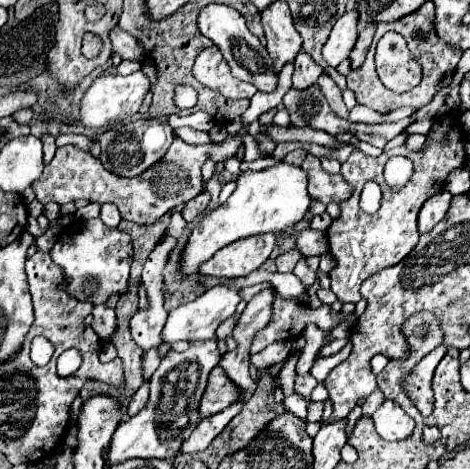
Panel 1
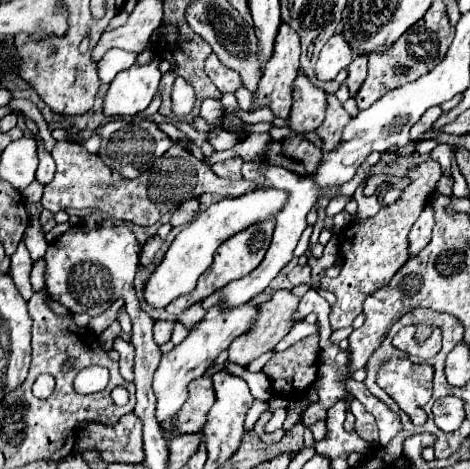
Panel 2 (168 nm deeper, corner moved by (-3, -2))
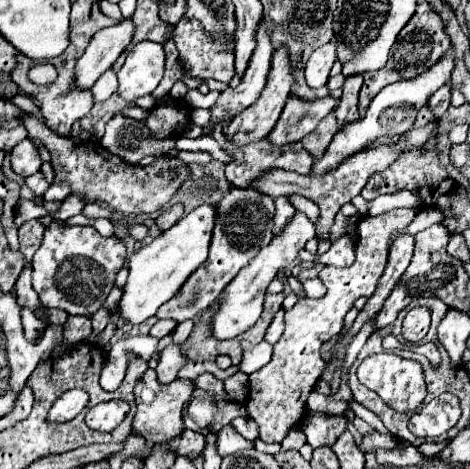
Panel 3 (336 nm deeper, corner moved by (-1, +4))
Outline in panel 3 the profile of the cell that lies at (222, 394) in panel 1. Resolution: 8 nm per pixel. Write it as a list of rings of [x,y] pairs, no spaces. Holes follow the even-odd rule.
[[[147,370],[135,386],[137,414],[133,418],[131,432],[139,434],[141,438],[145,438],[147,442],[153,442],[153,444],[163,444],[163,442],[177,438],[177,434],[181,434],[181,430],[183,430],[183,408],[185,408],[187,400],[191,398],[193,390],[195,388],[193,388],[191,380],[173,380],[171,384],[159,384],[155,370]]]

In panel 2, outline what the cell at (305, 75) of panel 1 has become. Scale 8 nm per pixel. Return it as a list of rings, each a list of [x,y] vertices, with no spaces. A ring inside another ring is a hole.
[[[299,70],[299,76],[293,82],[293,108],[289,114],[291,128],[299,134],[317,130],[325,118],[325,104],[325,92]]]

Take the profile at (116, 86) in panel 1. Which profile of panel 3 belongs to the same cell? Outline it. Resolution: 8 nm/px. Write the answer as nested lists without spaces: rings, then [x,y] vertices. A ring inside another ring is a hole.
[[[151,40],[139,42],[129,50],[123,68],[117,72],[119,94],[127,102],[151,94],[159,86],[163,72],[165,72],[163,44]]]

